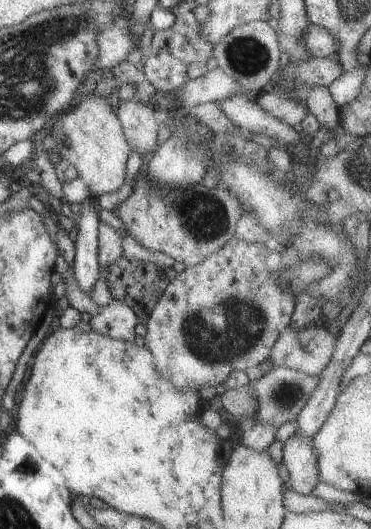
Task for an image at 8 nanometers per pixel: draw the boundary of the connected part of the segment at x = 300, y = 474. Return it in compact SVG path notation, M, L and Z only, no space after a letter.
M292 435L284 444L283 465L288 469L290 481L288 488L301 495L312 494L319 484L317 448L312 437Z

